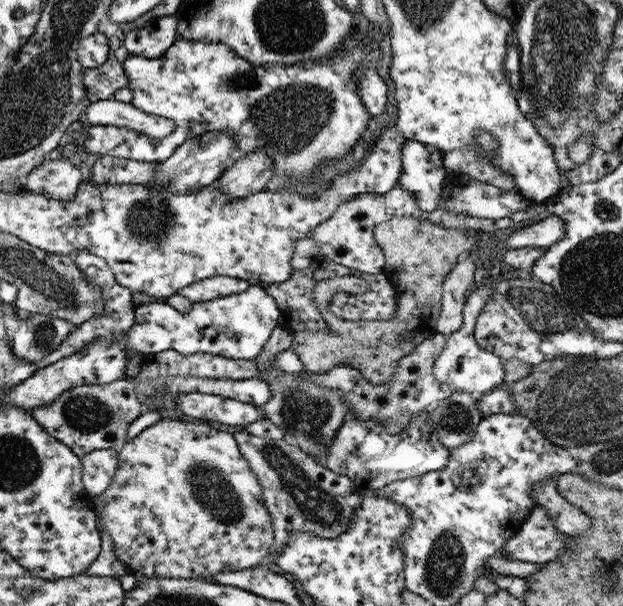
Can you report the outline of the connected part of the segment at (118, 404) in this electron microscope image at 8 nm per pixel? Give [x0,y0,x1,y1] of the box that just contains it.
[33,378,145,457]

